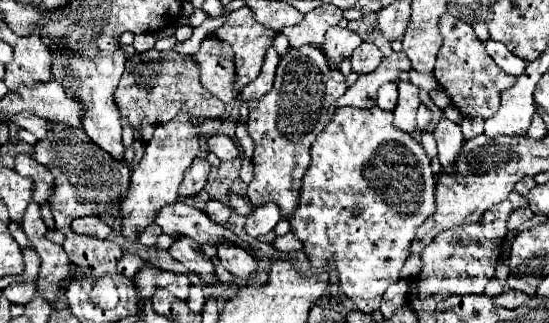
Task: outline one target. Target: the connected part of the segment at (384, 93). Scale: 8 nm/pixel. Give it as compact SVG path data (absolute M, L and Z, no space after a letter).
M395 82L383 84L383 86L379 88L377 106L381 106L381 110L387 110L387 112L391 112L391 110L397 106L397 84L395 84Z

